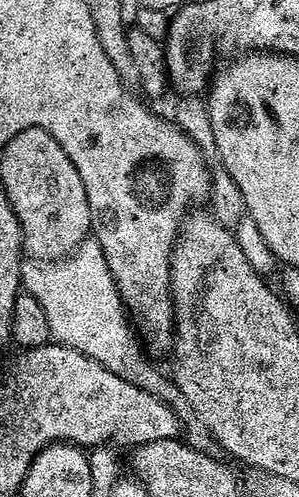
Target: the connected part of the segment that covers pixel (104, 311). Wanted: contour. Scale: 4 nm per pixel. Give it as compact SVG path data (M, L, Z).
M85 240L72 257L66 257L63 261L22 260L21 287L24 292L39 299L47 315L47 323L51 323L51 335L56 344L66 345L68 349L95 359L95 363L107 367L107 371L138 385L143 391L170 405L178 417L185 419L187 415L190 416L189 404L179 387L166 374L164 377L148 361L150 358L137 348L129 331L131 323L127 318L125 302L121 299L115 279L107 267L103 247L98 241Z

